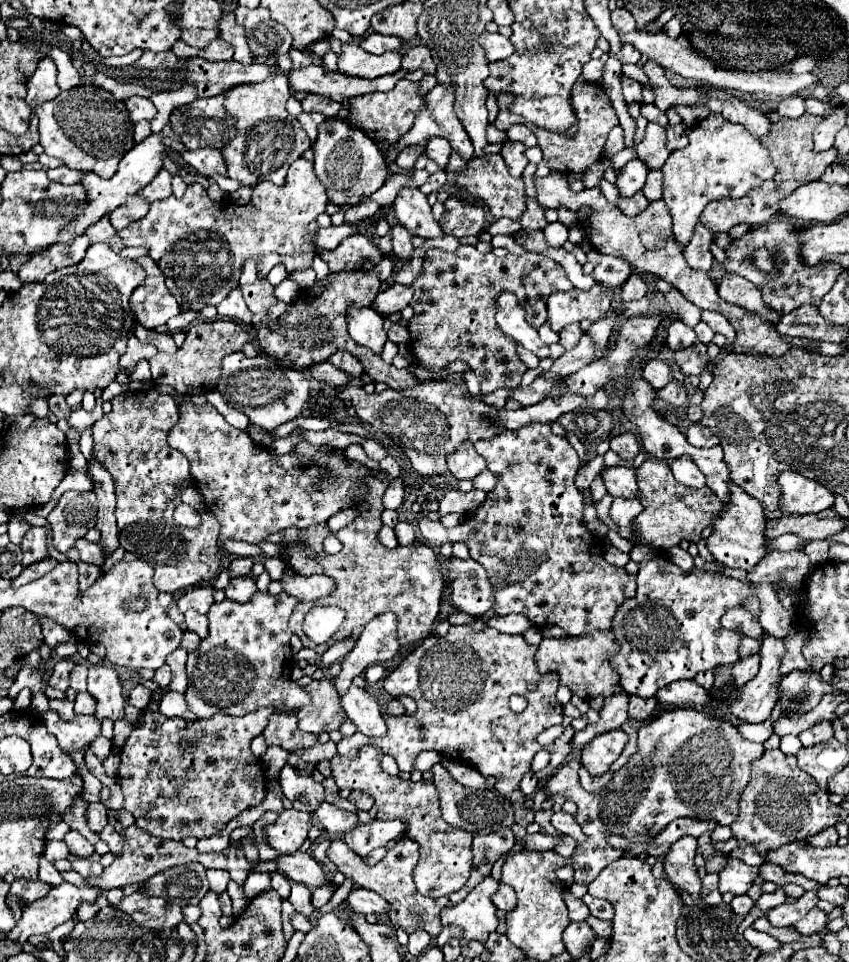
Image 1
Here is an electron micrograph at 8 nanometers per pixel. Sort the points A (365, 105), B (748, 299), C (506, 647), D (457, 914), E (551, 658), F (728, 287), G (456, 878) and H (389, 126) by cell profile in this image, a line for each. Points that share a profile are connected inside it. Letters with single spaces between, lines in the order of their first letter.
A H
B F
C
D
E
G

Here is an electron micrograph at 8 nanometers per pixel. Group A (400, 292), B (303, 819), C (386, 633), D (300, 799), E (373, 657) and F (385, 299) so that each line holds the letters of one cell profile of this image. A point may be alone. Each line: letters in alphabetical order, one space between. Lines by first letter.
A F
B
C E
D

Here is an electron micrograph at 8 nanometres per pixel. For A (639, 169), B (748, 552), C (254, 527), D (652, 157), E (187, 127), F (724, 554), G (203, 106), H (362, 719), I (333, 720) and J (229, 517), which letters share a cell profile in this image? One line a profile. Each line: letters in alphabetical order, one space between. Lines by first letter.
A
B F
C J
D
E G
H
I

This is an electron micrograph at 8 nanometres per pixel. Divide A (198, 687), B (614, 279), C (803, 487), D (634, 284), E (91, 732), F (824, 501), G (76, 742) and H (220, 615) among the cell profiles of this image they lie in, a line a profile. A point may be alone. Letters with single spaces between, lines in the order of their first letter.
A H
B
C F
D
E G

